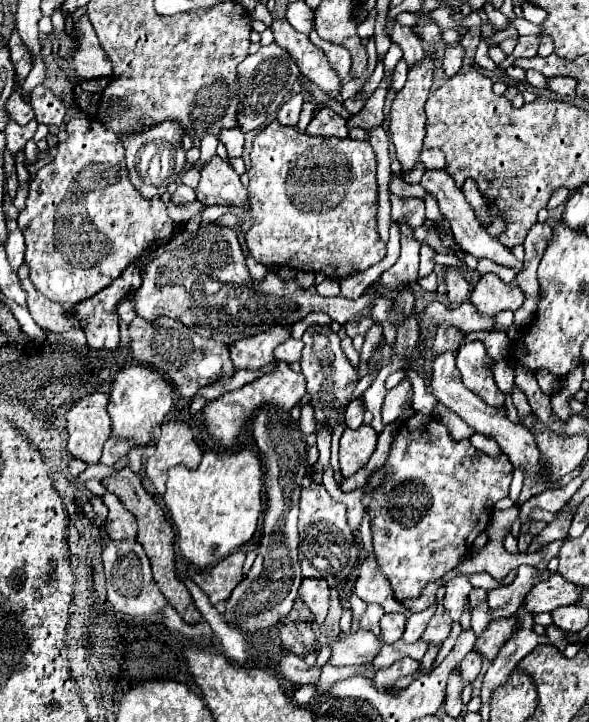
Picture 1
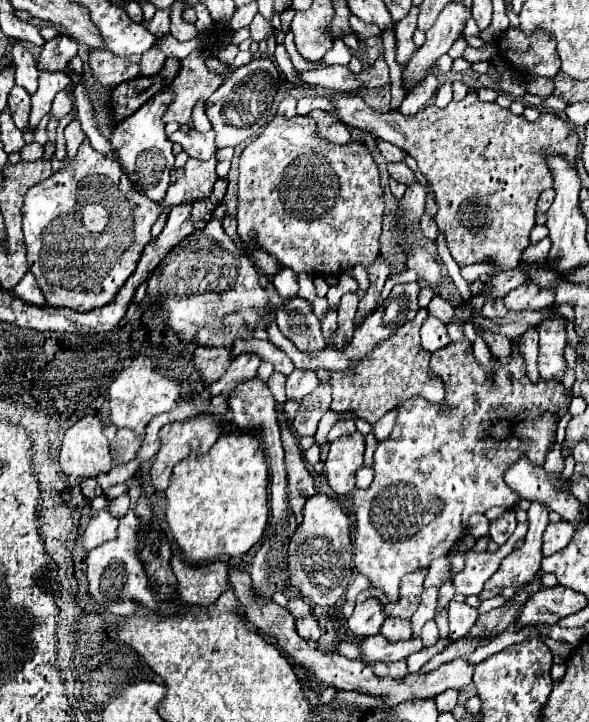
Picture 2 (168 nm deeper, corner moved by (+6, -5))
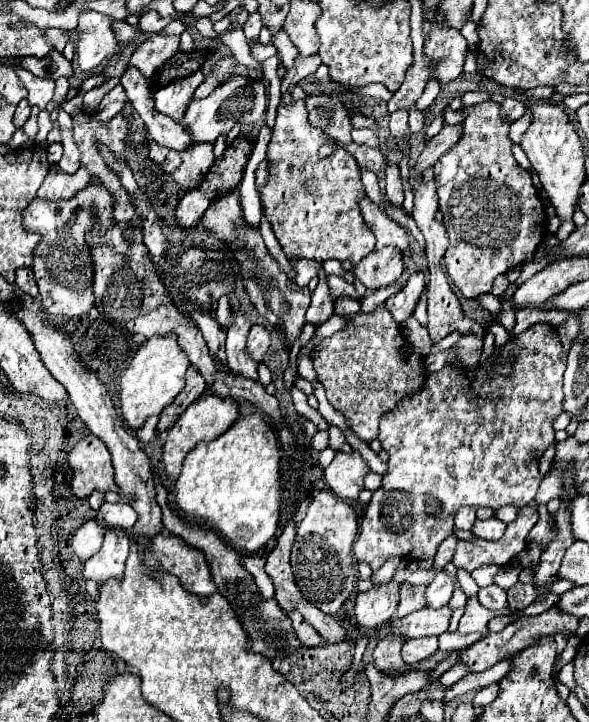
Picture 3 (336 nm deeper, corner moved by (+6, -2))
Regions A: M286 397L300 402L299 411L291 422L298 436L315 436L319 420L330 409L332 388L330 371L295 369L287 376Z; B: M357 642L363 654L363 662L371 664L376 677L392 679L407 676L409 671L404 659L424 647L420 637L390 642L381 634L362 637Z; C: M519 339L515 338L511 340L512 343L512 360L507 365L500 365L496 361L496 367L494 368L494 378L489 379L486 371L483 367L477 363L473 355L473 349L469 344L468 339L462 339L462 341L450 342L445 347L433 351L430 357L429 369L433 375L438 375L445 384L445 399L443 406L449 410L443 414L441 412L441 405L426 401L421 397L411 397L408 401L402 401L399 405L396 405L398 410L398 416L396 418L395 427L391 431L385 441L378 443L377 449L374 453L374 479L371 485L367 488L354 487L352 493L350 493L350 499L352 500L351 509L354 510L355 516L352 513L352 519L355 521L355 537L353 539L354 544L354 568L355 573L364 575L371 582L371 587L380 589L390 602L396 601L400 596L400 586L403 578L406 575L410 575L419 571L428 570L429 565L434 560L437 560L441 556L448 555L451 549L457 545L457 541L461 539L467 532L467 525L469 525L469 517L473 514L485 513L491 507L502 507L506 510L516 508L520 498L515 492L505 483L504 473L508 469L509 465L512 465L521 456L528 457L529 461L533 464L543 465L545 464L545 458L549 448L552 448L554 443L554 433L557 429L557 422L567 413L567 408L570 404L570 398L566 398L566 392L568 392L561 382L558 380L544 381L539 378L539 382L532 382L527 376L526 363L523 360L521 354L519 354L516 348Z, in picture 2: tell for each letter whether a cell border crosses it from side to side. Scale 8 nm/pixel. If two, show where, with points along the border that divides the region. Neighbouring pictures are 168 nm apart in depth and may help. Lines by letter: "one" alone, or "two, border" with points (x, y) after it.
A: two, border (316, 370), (315, 374), (319, 383), (300, 402)
B: two, border (403, 660), (376, 661), (371, 664)
C: one

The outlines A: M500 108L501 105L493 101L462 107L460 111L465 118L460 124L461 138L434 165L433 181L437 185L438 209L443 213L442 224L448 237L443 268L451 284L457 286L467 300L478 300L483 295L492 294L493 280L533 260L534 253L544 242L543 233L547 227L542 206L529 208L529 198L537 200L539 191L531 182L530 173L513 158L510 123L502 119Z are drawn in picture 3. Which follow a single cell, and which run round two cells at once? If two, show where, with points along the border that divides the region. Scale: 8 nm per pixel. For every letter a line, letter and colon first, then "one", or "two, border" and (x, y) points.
A: one

